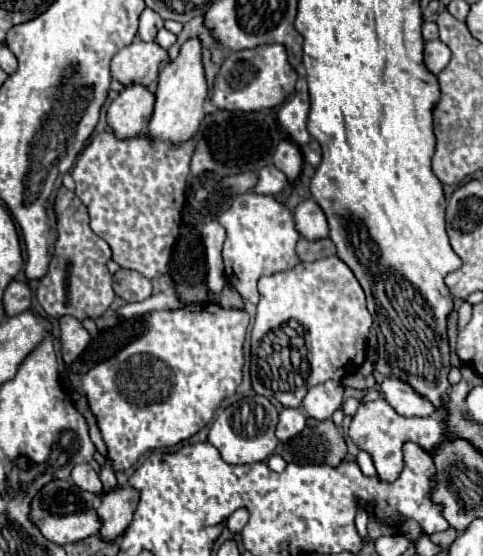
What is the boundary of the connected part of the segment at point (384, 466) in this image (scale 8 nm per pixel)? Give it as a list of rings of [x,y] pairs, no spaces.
[[[380,397],[376,401],[368,401],[358,407],[356,415],[352,417],[348,435],[362,451],[370,453],[378,479],[384,483],[394,483],[404,469],[404,453],[402,453],[404,443],[412,441],[422,449],[430,451],[442,437],[442,423],[436,421],[434,417],[402,417]]]

